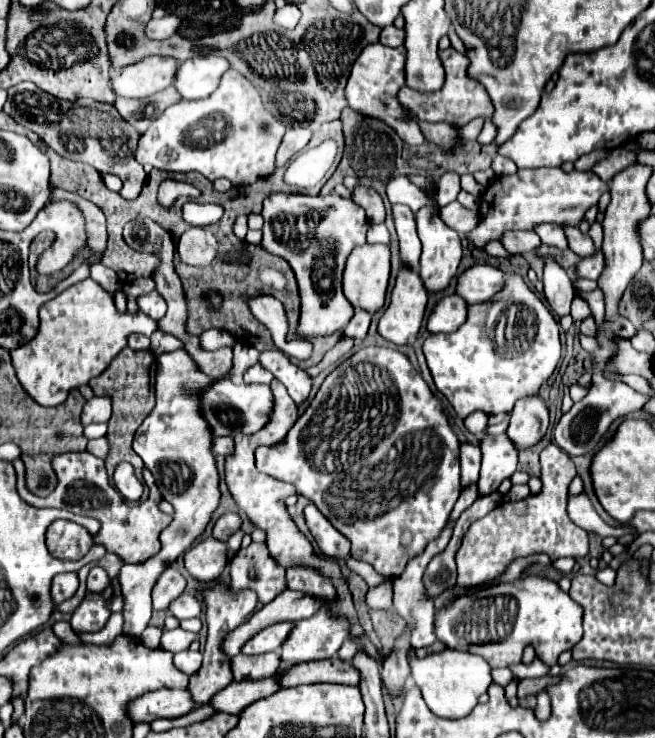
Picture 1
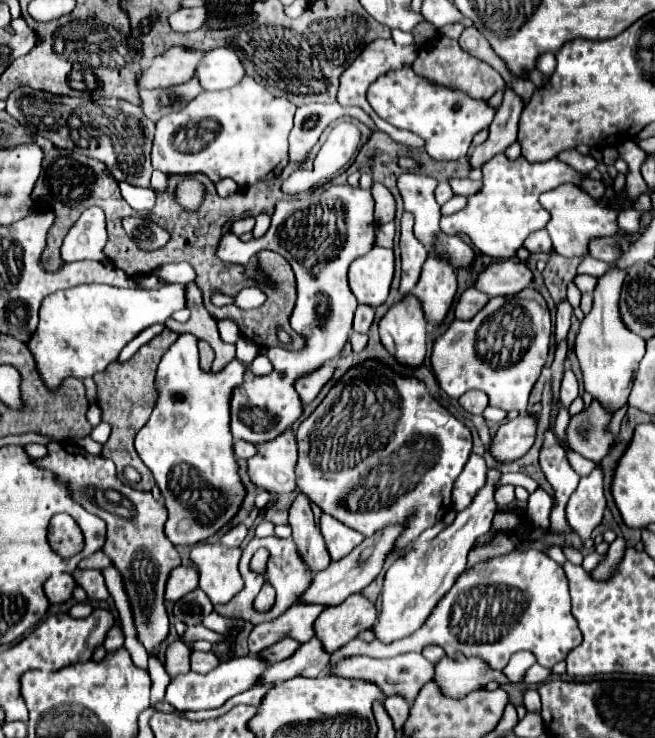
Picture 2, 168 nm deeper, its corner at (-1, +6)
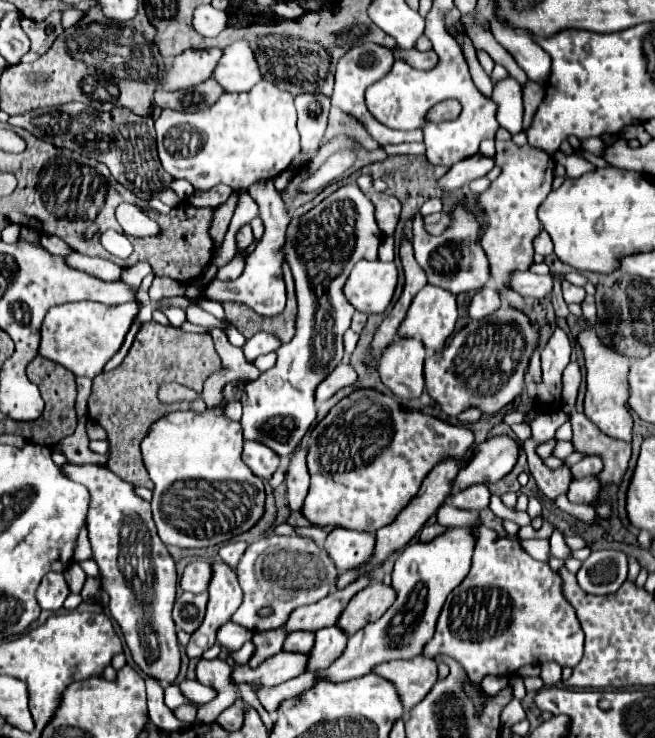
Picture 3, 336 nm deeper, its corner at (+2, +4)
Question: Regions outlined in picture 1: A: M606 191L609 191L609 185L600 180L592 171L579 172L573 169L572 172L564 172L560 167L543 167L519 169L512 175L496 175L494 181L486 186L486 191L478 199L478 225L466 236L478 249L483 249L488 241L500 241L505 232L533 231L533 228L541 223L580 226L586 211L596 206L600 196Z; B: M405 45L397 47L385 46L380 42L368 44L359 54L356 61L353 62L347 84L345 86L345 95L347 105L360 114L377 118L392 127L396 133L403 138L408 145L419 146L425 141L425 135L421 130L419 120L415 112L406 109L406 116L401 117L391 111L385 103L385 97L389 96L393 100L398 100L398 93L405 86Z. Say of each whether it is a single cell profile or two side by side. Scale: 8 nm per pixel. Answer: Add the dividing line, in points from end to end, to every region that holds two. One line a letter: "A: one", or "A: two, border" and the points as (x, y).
A: one
B: one

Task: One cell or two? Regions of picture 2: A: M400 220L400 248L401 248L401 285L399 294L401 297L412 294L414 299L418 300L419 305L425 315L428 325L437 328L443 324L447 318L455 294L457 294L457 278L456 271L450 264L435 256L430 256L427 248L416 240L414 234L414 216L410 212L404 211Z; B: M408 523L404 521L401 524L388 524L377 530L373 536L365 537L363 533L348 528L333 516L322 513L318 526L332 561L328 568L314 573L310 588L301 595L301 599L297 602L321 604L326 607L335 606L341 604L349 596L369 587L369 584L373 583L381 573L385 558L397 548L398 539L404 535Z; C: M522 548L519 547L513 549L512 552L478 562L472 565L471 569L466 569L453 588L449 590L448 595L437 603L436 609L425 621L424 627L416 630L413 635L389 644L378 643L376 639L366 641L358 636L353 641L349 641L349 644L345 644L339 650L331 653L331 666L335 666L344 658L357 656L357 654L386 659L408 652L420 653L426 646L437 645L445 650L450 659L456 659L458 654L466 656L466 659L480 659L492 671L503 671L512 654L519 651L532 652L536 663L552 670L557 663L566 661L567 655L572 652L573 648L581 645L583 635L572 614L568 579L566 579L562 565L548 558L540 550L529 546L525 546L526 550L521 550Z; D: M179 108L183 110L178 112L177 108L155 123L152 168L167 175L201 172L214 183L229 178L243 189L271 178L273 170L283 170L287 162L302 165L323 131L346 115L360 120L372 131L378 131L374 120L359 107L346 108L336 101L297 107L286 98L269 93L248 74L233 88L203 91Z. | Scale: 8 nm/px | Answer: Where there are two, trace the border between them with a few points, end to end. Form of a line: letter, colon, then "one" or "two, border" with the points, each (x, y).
A: two, border (429, 255), (423, 263), (420, 275), (412, 287), (411, 293)
B: two, border (366, 537), (349, 553), (336, 561), (331, 561)
C: one
D: two, border (297, 107), (293, 114), (293, 125), (287, 139), (287, 157), (290, 160)

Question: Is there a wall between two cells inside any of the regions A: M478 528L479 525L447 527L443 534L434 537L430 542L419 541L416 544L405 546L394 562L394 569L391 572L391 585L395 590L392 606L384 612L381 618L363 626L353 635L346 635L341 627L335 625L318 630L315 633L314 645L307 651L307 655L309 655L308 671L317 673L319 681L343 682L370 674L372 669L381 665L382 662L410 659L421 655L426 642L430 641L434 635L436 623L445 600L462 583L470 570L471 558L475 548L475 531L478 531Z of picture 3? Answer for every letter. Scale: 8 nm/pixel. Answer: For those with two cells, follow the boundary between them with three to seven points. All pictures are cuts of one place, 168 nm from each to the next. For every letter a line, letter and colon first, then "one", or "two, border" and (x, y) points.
A: two, border (349, 635), (348, 641), (341, 653), (330, 665), (324, 669), (319, 669), (317, 672)

